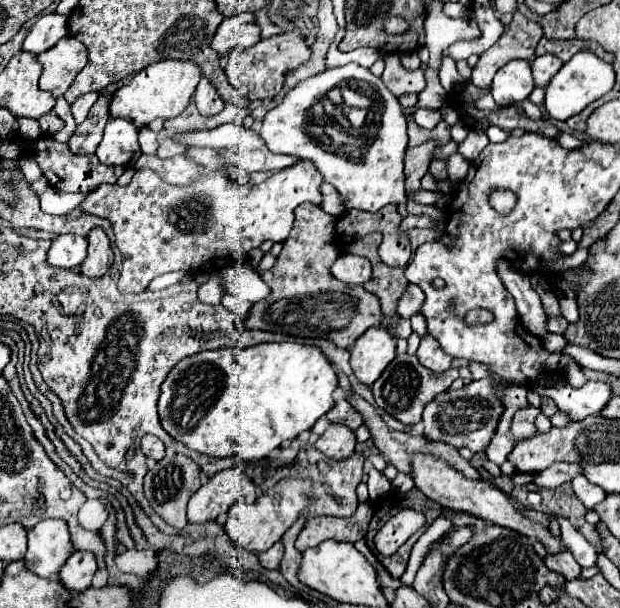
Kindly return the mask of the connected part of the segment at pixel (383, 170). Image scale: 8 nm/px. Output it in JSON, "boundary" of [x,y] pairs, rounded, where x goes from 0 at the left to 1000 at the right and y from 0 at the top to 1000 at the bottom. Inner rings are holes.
{"boundary":[[[563,104],[553,110],[527,113],[524,120],[482,137],[476,146],[469,146],[460,156],[456,169],[450,169],[444,179],[437,179],[427,189],[418,209],[418,222],[424,225],[427,238],[440,252],[460,252],[479,262],[502,265],[511,275],[511,281],[518,281],[521,294],[547,314],[550,327],[556,331],[556,347],[585,344],[602,350],[627,334],[640,334],[648,357],[653,359],[658,354],[653,350],[653,288],[647,285],[653,275],[650,258],[656,245],[656,192],[640,160],[595,113],[576,104]],[[566,130],[589,133],[592,140],[608,146],[618,169],[598,169],[598,179],[595,179],[598,189],[589,202],[589,248],[537,248],[534,229],[524,222],[524,215],[515,209],[515,219],[511,219],[508,209],[502,209],[505,206],[502,179],[505,173],[524,163],[527,150],[550,143],[553,137]]]}

